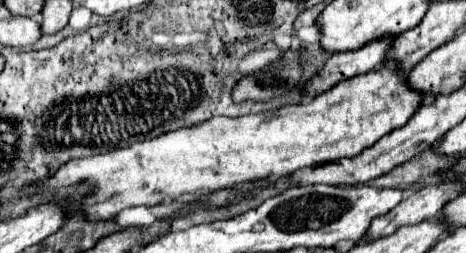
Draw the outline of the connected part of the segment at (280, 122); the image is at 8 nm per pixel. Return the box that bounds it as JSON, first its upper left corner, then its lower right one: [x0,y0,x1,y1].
[45,65,425,221]

